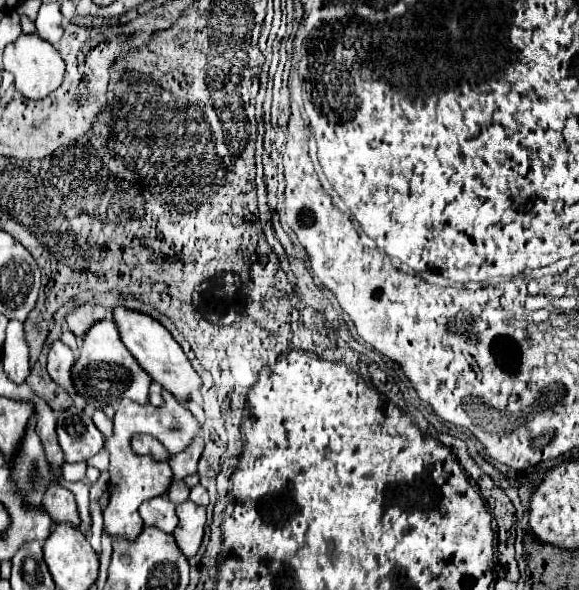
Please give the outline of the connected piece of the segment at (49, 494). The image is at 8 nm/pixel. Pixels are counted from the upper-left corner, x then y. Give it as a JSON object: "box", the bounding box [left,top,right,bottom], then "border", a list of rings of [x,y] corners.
{"box":[44,487,80,527],"border":[[[50,487],[44,495],[44,509],[54,523],[72,523],[72,527],[80,527],[78,505],[68,489]]]}

